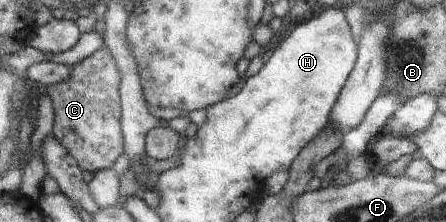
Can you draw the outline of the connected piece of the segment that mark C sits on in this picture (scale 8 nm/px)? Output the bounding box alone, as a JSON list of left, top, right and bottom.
[47,47,122,172]

